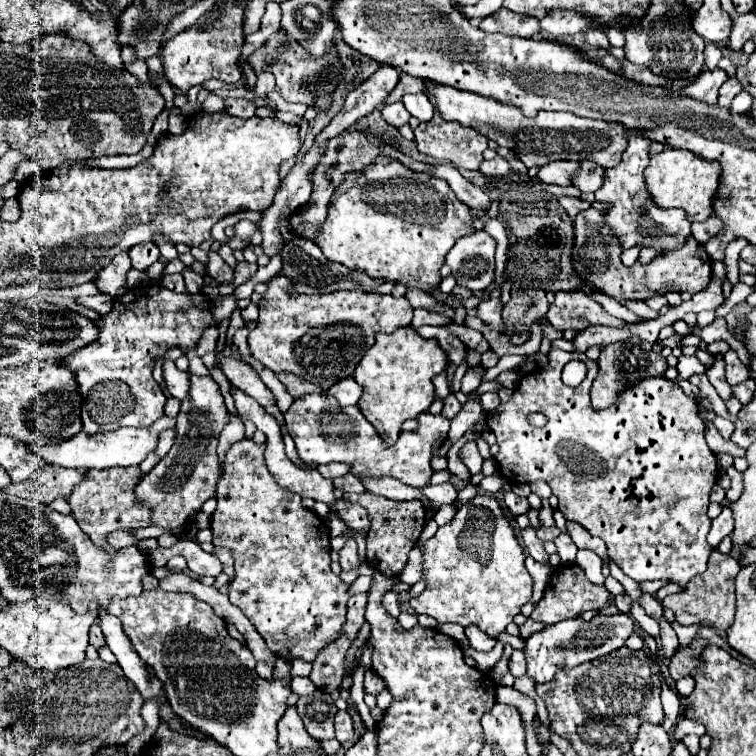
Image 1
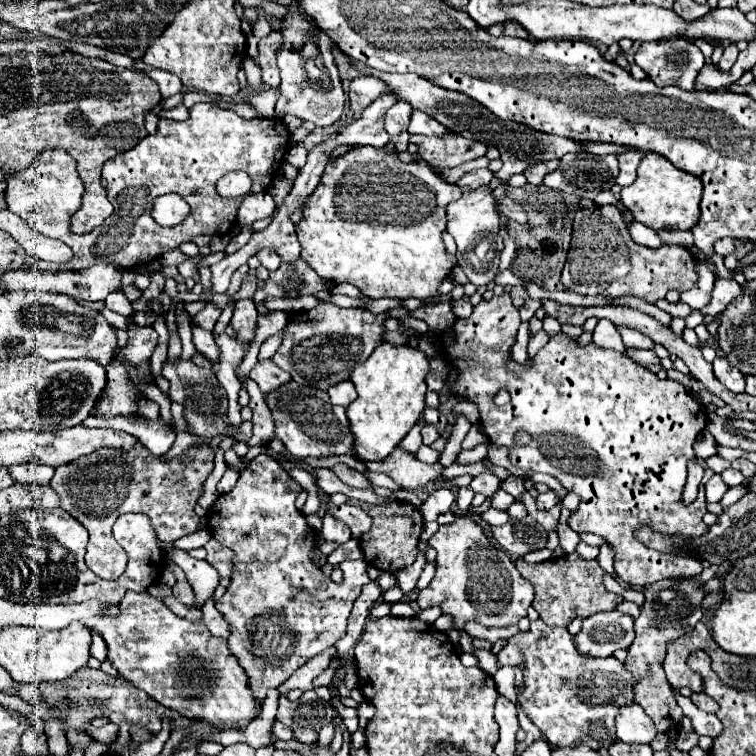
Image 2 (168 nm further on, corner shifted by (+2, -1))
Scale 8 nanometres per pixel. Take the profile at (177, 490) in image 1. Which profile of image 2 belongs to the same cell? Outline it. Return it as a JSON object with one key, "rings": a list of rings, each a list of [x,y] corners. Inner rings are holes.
{"rings":[[[178,359],[176,363],[172,361],[164,361],[162,365],[162,377],[170,381],[170,393],[168,397],[182,403],[186,407],[186,421],[190,423],[190,431],[194,435],[200,435],[200,437],[206,437],[204,445],[210,445],[212,437],[222,433],[222,431],[236,431],[232,427],[226,427],[224,419],[226,419],[226,409],[228,409],[228,397],[224,395],[224,389],[220,387],[216,375],[212,369],[208,367],[200,367],[196,365],[194,361],[184,361],[184,359]]]}

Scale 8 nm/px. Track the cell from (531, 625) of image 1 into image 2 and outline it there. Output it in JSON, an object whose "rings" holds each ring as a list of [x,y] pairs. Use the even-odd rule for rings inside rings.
{"rings":[[[542,619],[532,621],[528,633],[508,639],[508,645],[498,653],[498,664],[512,665],[522,671],[524,691],[518,695],[518,703],[544,733],[546,741],[556,747],[584,743],[598,751],[612,745],[616,741],[614,719],[618,707],[634,703],[634,677],[622,661],[580,655],[568,629],[548,627]]]}

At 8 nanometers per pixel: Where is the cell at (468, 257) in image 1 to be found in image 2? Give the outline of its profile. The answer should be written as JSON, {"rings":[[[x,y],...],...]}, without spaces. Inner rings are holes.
{"rings":[[[478,187],[468,193],[464,193],[458,201],[452,201],[446,207],[448,213],[448,223],[446,229],[456,241],[456,257],[458,265],[474,283],[476,287],[488,285],[496,273],[498,273],[498,255],[504,247],[502,237],[500,237],[500,211],[498,211],[498,201],[492,195],[490,187]]]}

